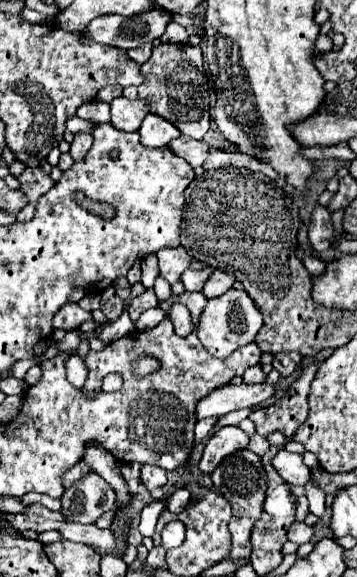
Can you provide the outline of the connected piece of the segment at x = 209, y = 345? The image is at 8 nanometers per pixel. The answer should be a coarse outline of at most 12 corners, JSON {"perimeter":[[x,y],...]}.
{"perimeter":[[244,289],[208,299],[198,335],[226,357],[254,341],[262,315]]}

